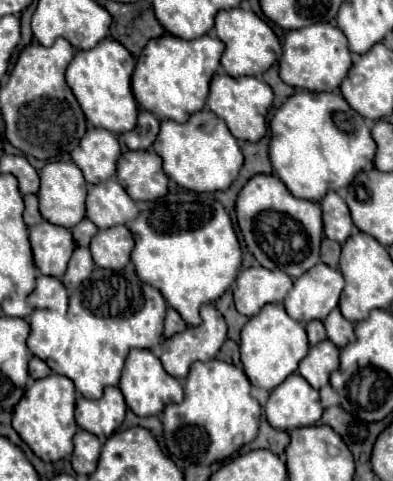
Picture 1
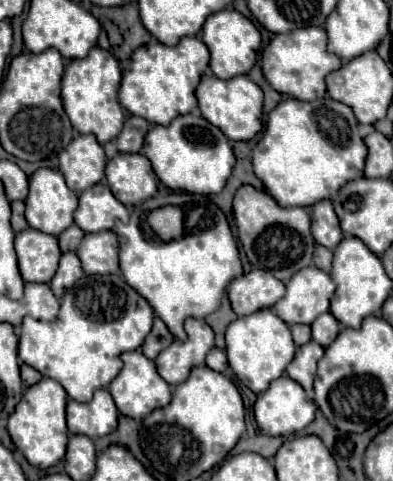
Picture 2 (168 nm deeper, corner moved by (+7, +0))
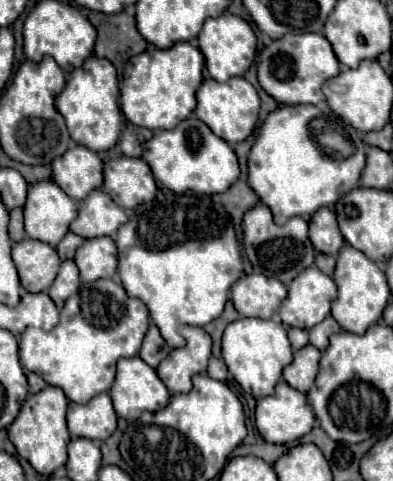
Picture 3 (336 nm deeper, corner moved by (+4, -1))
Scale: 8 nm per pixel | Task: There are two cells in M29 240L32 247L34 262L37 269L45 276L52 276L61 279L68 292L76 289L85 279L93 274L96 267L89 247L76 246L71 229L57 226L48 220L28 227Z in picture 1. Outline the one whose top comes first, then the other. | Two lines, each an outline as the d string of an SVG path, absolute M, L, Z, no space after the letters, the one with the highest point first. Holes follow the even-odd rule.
M44 219L28 230L37 269L45 276L62 279L76 247L71 229Z
M76 246L70 257L64 277L61 279L68 292L76 289L85 279L93 274L96 267L89 247Z

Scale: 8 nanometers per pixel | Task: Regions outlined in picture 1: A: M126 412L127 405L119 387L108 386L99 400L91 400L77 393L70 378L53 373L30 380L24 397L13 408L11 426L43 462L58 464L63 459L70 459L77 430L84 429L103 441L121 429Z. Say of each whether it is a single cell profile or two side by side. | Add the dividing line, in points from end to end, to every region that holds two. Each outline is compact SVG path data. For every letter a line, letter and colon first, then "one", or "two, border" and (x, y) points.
A: two, border (78, 394), (74, 402), (74, 418), (79, 428)

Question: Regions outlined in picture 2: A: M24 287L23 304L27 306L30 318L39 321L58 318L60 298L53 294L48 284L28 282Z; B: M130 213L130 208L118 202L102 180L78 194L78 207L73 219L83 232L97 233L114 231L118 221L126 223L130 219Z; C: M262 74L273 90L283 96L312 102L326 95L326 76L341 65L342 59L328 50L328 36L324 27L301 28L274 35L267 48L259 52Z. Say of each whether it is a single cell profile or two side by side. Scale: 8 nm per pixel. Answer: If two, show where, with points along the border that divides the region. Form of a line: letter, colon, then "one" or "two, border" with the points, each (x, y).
A: one
B: one
C: one

